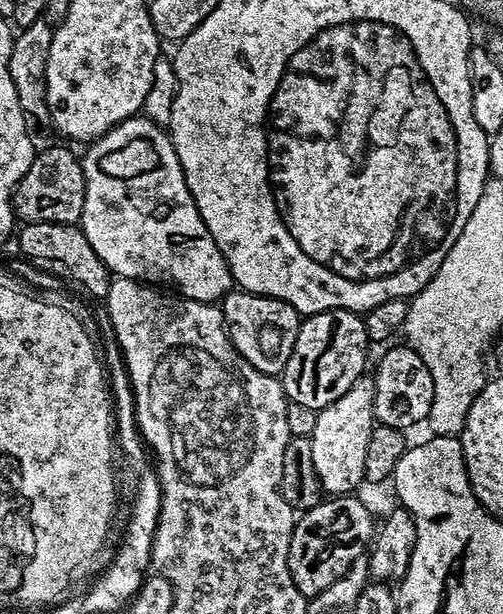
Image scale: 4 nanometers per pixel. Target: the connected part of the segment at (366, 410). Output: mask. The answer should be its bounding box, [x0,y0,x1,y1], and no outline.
[309,376,375,496]

